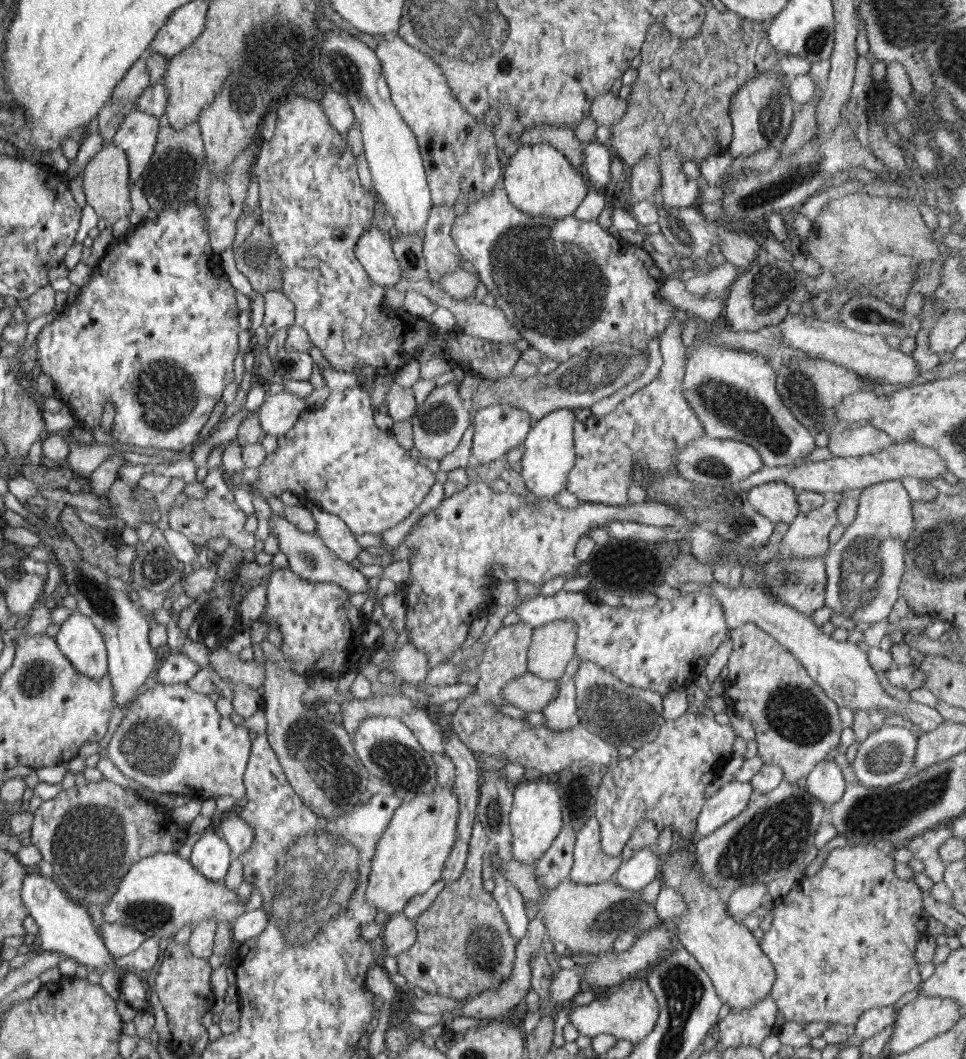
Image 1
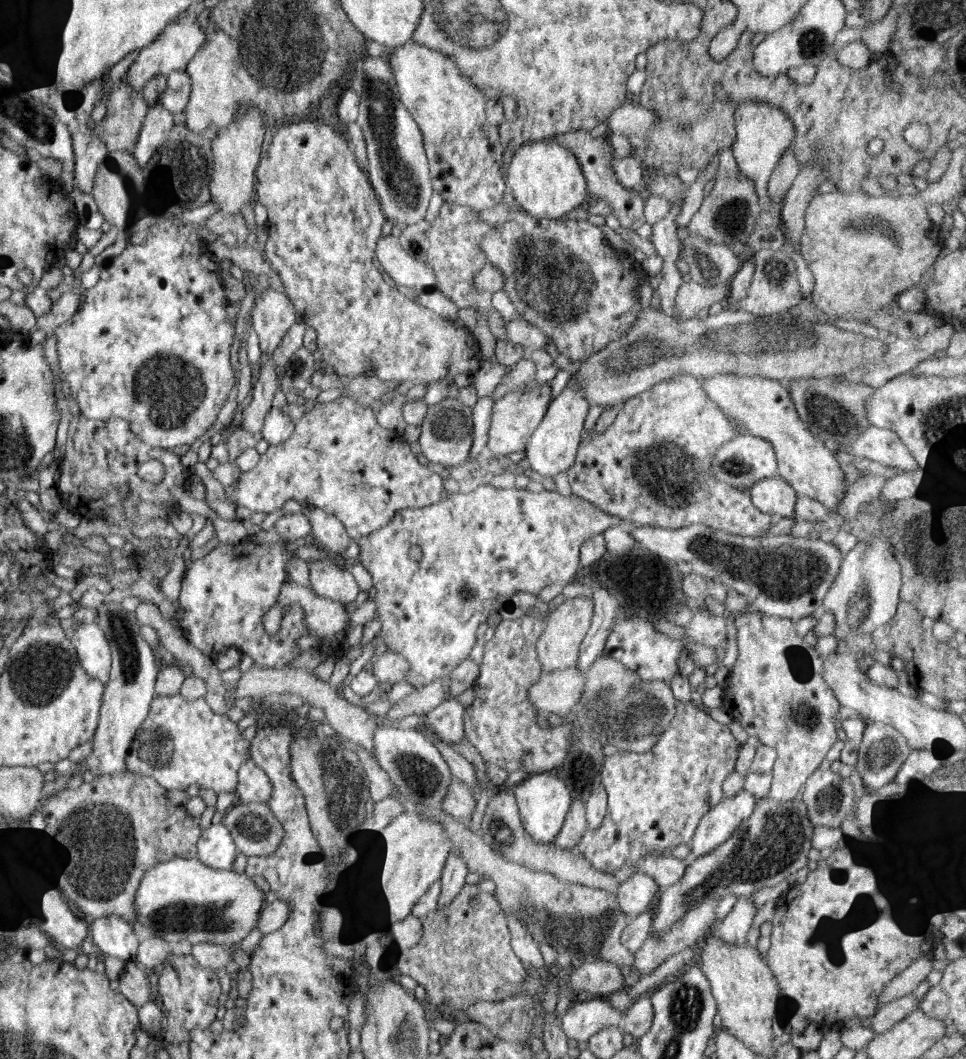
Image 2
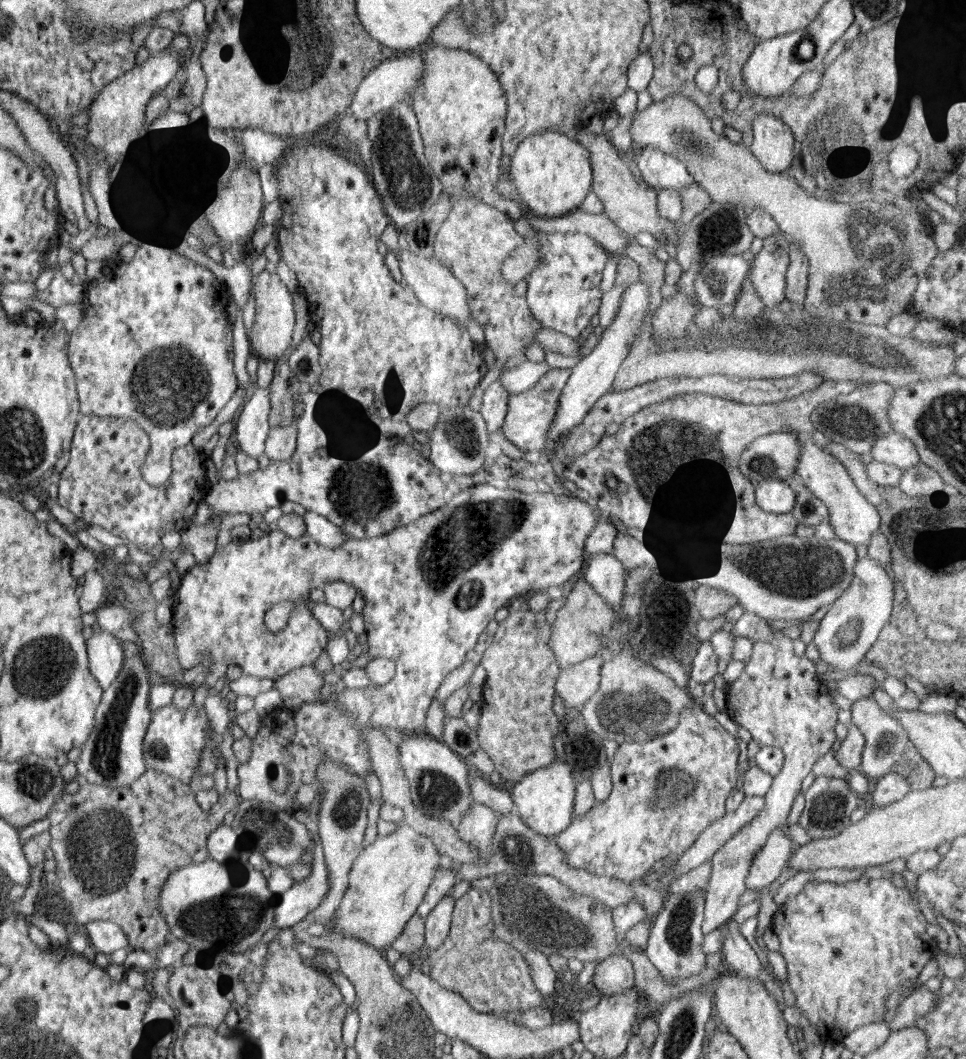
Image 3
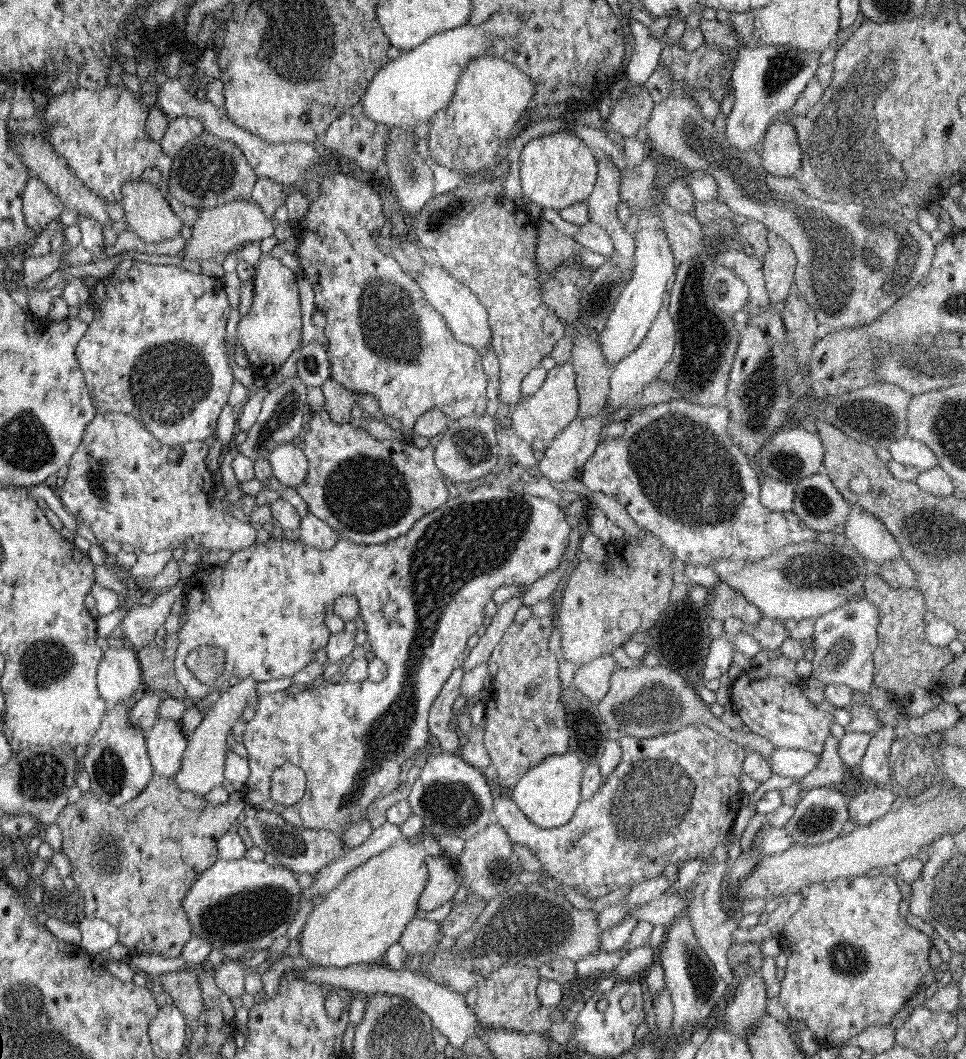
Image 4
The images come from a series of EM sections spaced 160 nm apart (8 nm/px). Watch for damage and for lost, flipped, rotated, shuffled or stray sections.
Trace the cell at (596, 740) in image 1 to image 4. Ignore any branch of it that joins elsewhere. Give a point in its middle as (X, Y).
(525, 722)

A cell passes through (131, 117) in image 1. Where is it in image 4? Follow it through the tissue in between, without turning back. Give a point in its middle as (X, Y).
(179, 131)

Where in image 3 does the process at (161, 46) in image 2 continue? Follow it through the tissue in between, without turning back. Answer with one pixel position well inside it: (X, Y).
(124, 102)

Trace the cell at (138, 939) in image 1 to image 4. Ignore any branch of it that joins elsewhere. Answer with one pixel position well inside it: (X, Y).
(98, 936)

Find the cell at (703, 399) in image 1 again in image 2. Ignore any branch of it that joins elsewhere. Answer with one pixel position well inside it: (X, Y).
(761, 407)

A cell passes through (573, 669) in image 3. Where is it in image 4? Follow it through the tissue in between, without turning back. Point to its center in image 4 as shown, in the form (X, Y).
(593, 679)

